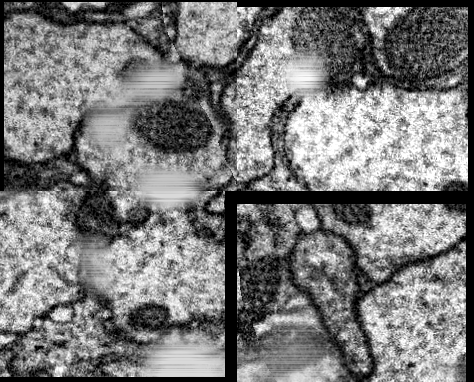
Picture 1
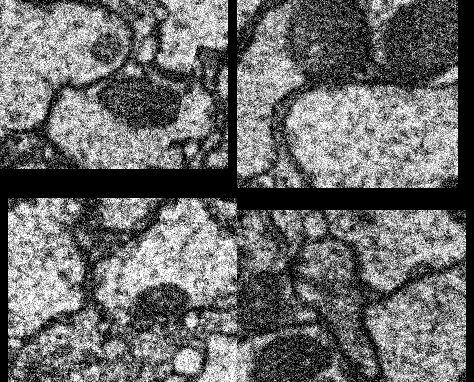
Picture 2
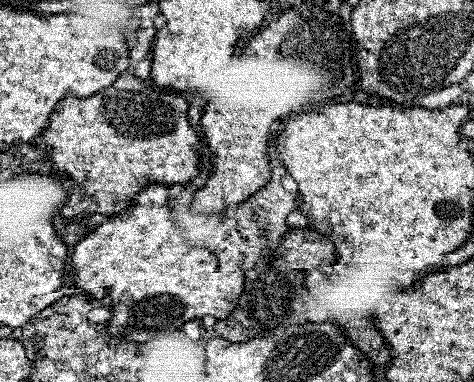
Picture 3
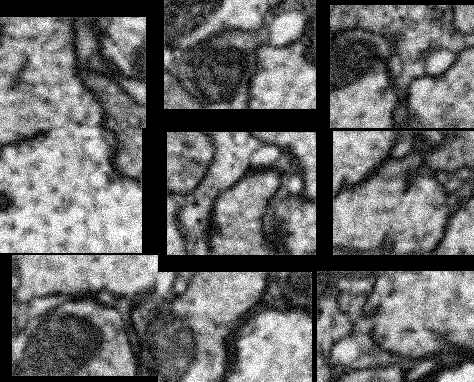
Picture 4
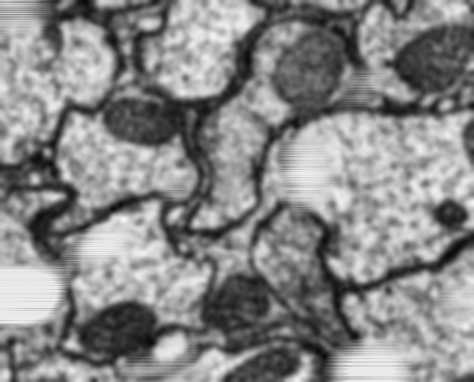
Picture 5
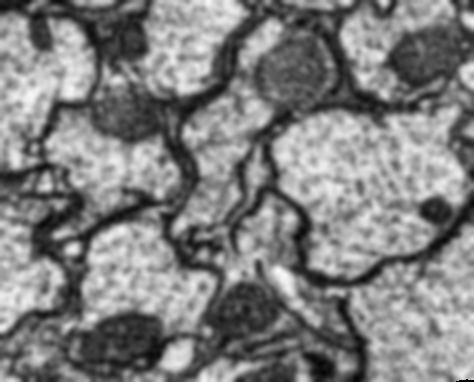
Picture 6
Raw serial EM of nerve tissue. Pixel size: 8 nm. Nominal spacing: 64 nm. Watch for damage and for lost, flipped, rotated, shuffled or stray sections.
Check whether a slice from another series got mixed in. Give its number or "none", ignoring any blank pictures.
none

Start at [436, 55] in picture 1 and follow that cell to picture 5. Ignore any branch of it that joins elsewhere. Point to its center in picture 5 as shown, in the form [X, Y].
[413, 61]

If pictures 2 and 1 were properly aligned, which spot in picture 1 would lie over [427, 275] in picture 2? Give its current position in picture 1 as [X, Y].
[416, 265]

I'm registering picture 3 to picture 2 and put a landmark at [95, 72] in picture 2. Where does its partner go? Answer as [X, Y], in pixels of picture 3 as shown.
[95, 81]

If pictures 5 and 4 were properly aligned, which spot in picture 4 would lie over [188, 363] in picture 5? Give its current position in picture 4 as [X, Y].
[269, 8]

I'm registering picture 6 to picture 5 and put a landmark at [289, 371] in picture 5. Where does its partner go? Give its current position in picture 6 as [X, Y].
[301, 376]

